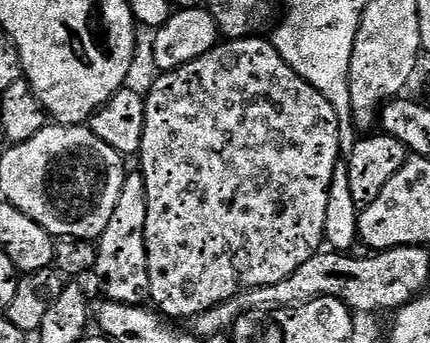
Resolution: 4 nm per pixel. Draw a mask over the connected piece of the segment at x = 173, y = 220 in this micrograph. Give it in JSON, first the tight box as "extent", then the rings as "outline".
{"extent":[140,38,344,322],"outline":[[[262,38],[226,40],[225,42],[219,43],[218,47],[213,48],[208,54],[196,58],[196,62],[188,62],[176,70],[161,73],[161,75],[157,77],[159,80],[151,86],[150,92],[147,91],[145,93],[146,117],[144,118],[144,142],[142,143],[142,151],[140,153],[140,161],[142,160],[140,171],[144,178],[144,190],[148,194],[148,222],[144,226],[144,234],[146,235],[146,249],[148,250],[150,300],[152,301],[153,307],[157,309],[163,317],[171,318],[170,316],[175,316],[176,319],[182,320],[178,322],[186,322],[189,321],[191,316],[204,314],[204,310],[212,310],[216,306],[228,302],[233,296],[238,296],[241,292],[250,292],[253,288],[272,286],[276,282],[288,278],[296,270],[300,270],[300,266],[304,266],[304,262],[308,262],[308,258],[312,258],[320,251],[326,239],[324,218],[328,218],[328,196],[330,194],[330,187],[332,186],[334,171],[338,163],[340,163],[340,157],[344,152],[344,141],[340,134],[338,115],[336,114],[336,110],[332,108],[332,102],[328,102],[328,98],[324,98],[324,94],[320,90],[316,90],[308,82],[304,82],[304,78],[300,78],[300,74],[296,74],[296,70],[292,70],[292,66],[288,62],[284,62],[284,58],[280,58],[280,54],[274,49],[273,43],[271,43],[269,39],[258,39]]]}

